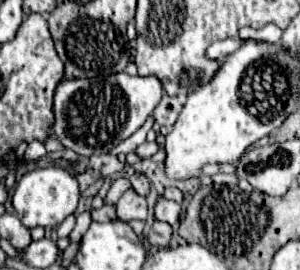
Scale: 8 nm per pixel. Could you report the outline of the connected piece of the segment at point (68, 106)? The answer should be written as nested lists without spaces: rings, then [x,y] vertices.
[[[126,72],[106,78],[62,78],[54,92],[52,134],[64,148],[84,158],[108,154],[144,124],[158,106],[162,90],[162,84],[154,76],[130,76]]]

